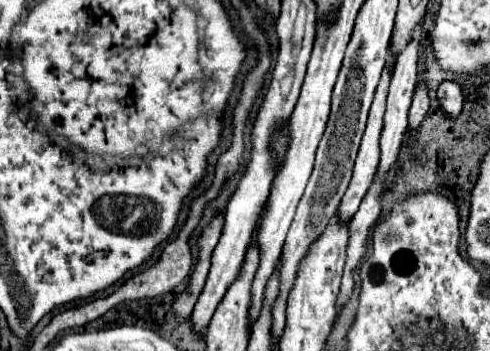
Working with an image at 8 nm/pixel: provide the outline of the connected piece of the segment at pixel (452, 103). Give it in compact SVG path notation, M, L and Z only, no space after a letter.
M442 81L438 87L438 101L442 105L442 109L446 111L446 115L456 117L462 109L462 91L458 87L458 83L454 81Z

